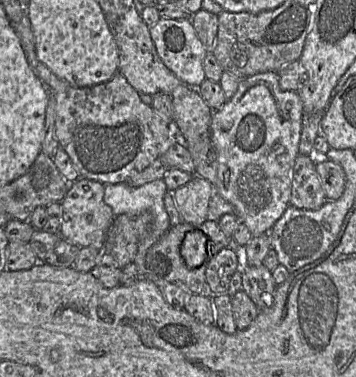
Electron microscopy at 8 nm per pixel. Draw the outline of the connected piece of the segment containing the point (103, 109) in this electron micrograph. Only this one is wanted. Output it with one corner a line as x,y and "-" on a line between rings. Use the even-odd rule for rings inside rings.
117,72
107,82
84,88
74,87
60,80
54,96
56,99
56,137
59,146
66,151
79,172
80,178
95,180
102,184
126,183
159,158
177,138
174,125
163,121
152,106
142,102
138,91
121,73

